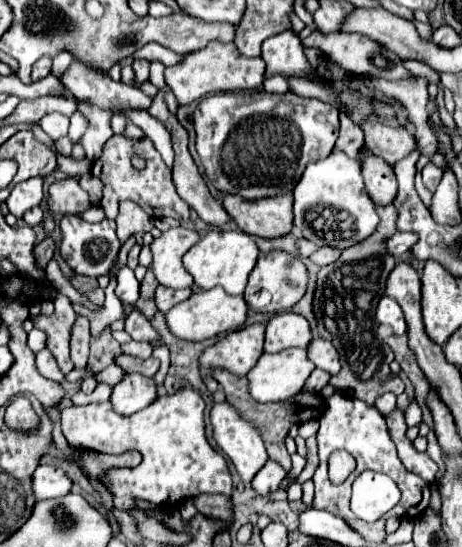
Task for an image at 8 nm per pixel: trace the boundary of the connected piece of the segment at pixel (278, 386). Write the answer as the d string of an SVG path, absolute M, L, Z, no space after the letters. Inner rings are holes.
M306 349L264 353L248 373L250 395L262 403L290 399L290 395L302 391L314 369L316 365L308 359Z

